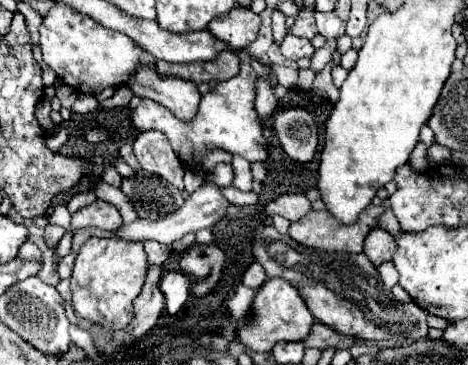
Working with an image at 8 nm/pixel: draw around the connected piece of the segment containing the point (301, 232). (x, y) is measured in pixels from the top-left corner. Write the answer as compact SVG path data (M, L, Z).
M371 204L369 208L365 208L365 212L361 212L361 216L359 216L359 220L355 224L343 226L329 212L311 210L301 220L297 220L297 222L293 222L289 226L289 236L295 242L299 242L303 246L309 246L309 248L315 248L315 250L323 250L323 252L353 252L353 254L357 254L363 248L363 240L365 240L367 232L377 226L377 216L381 216L381 212L383 212L383 206Z

